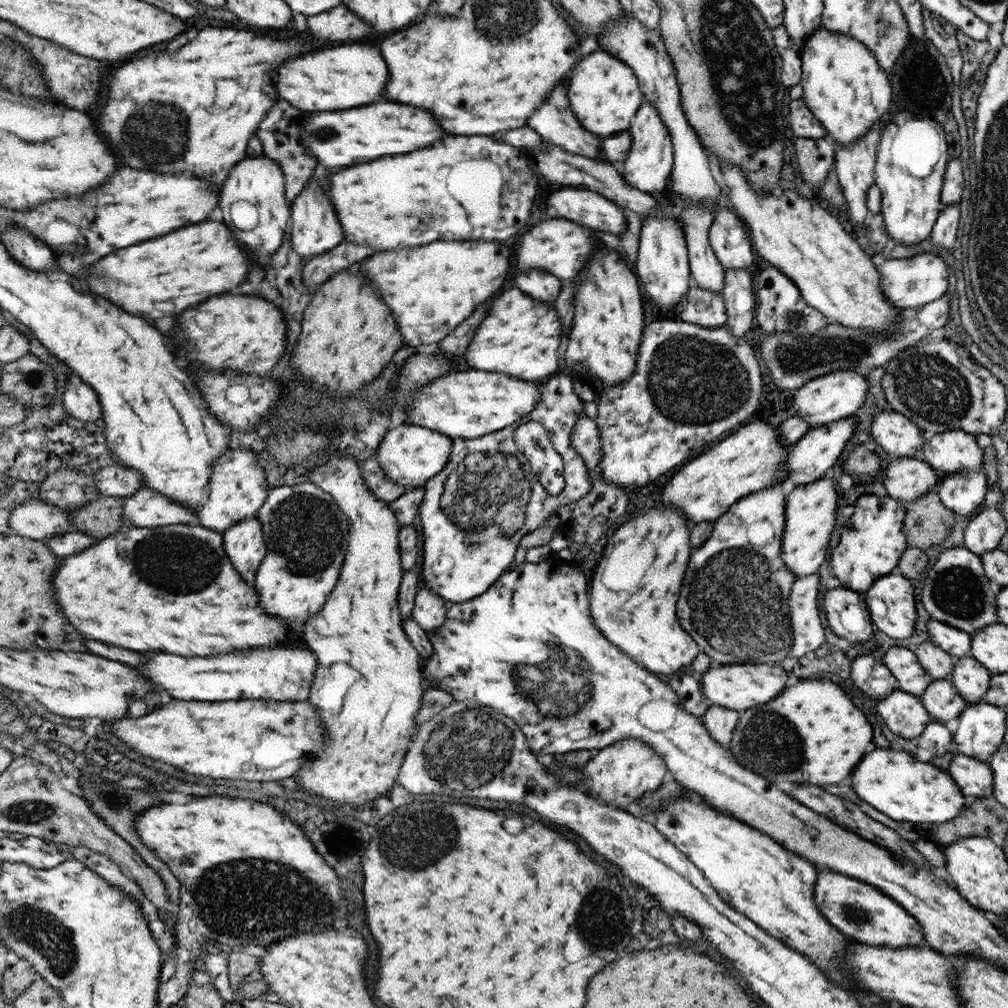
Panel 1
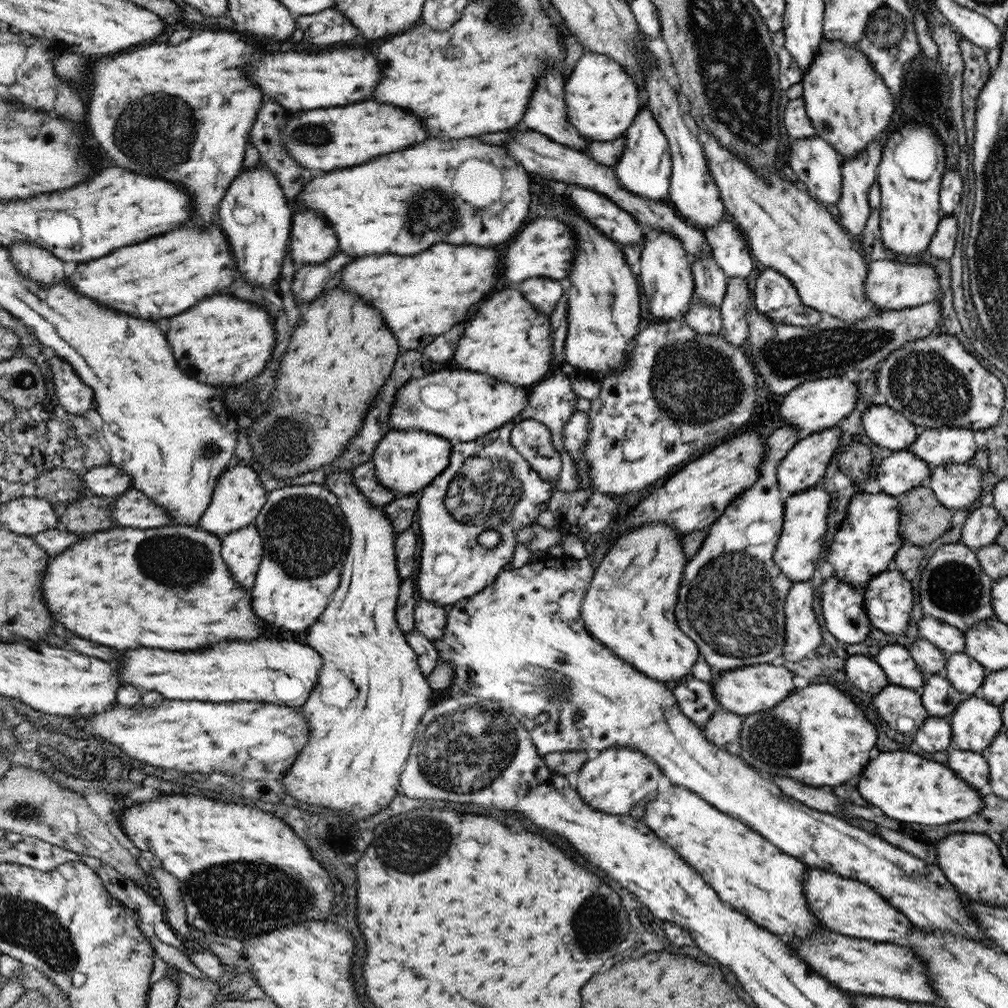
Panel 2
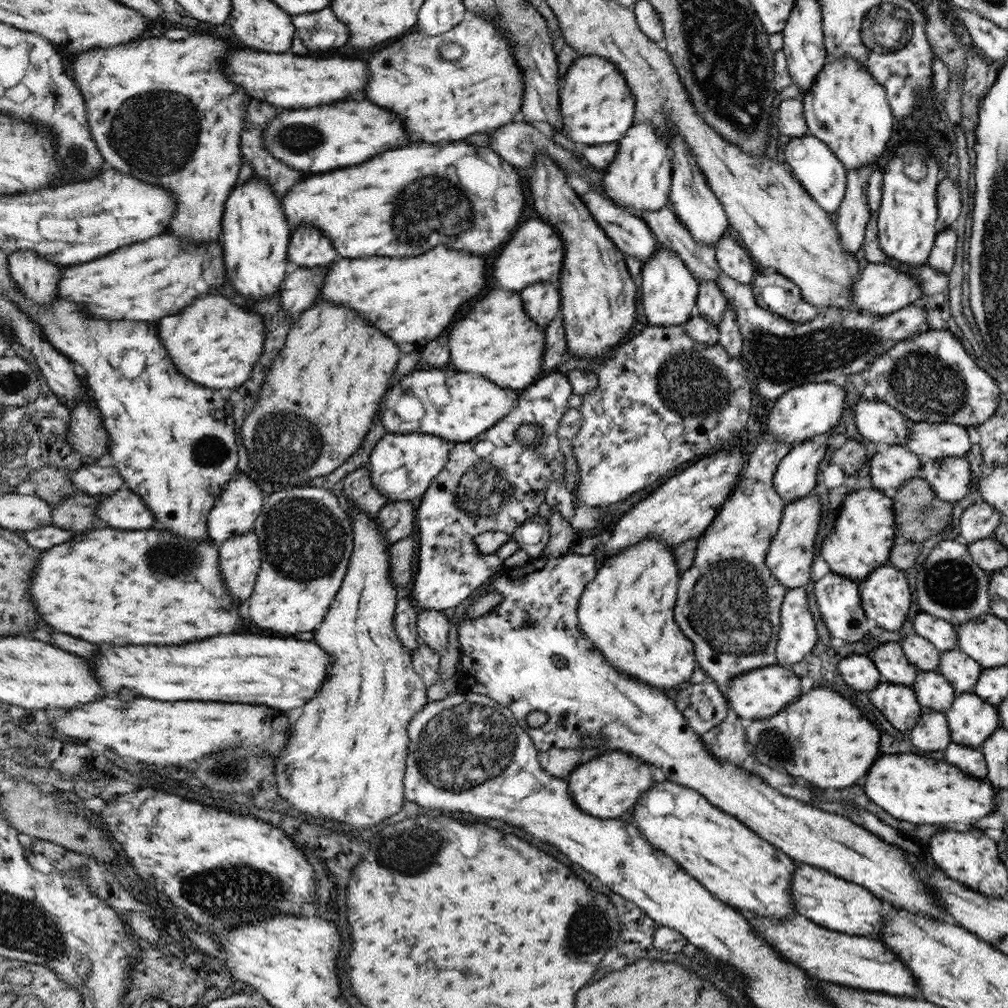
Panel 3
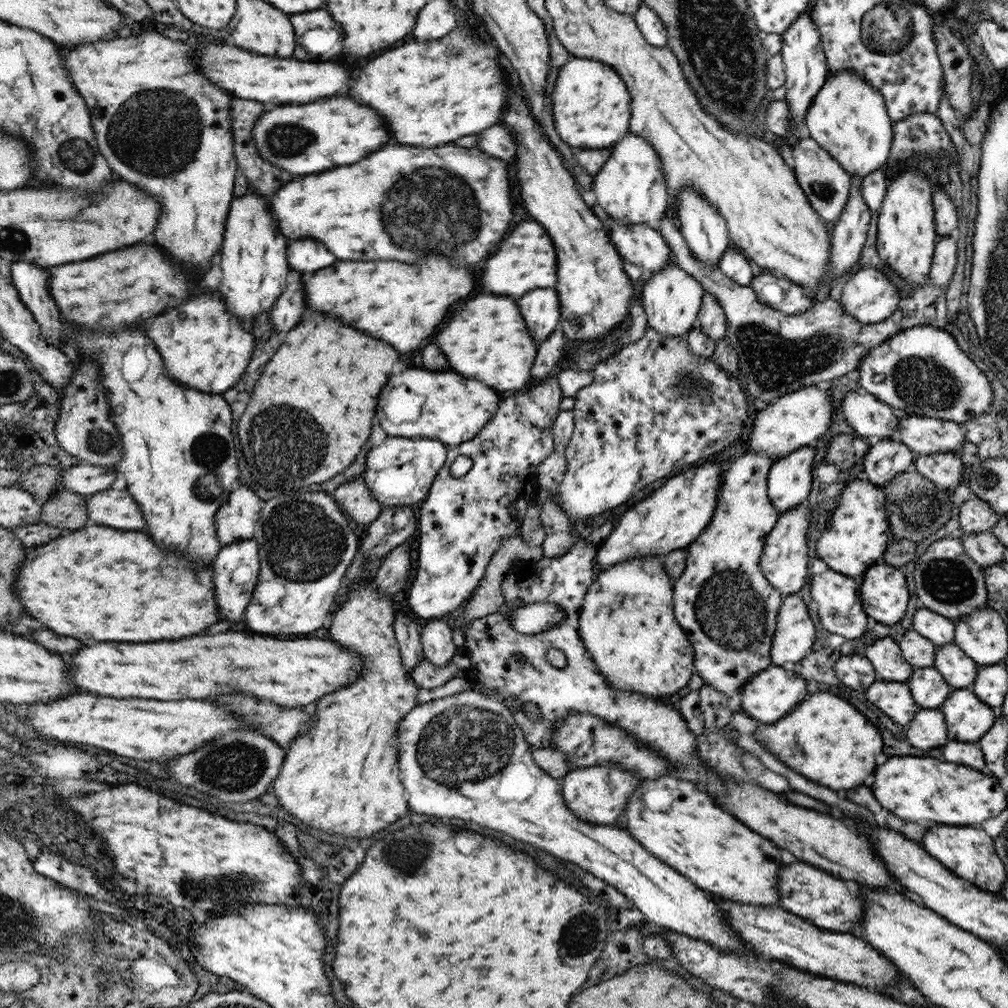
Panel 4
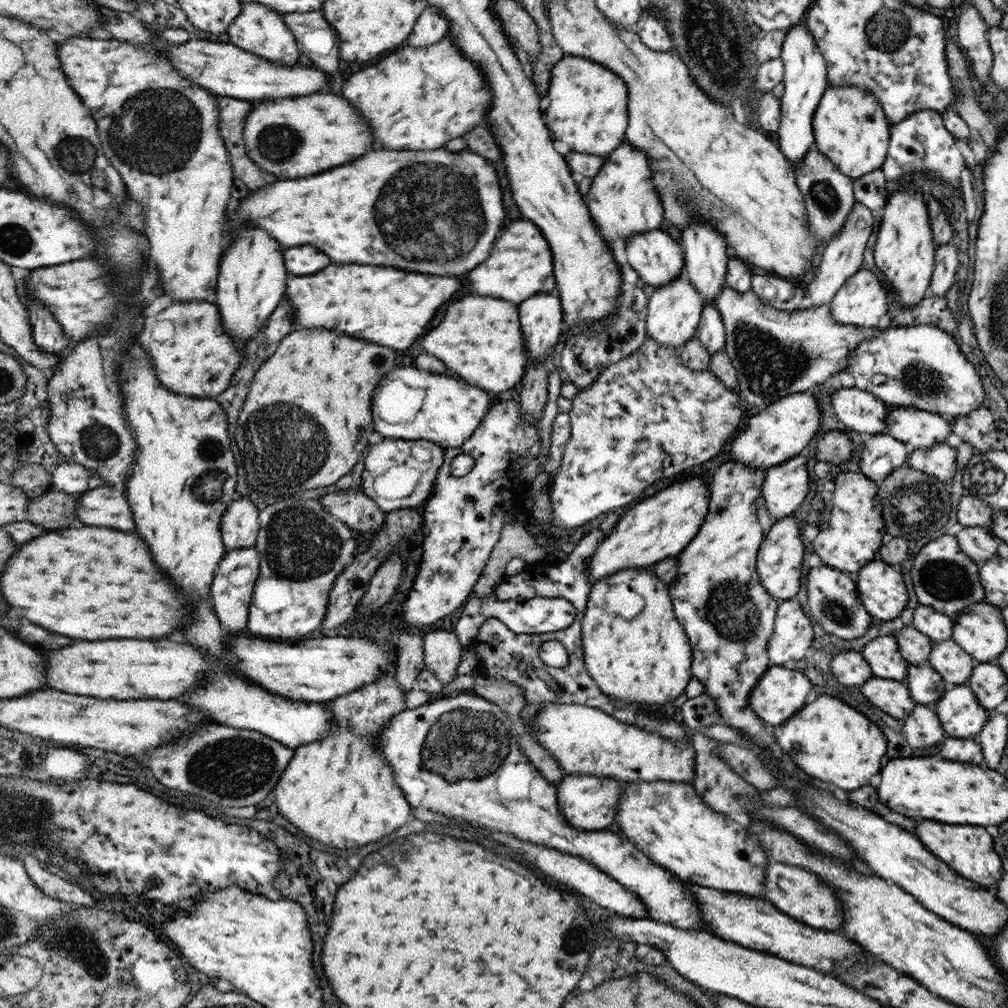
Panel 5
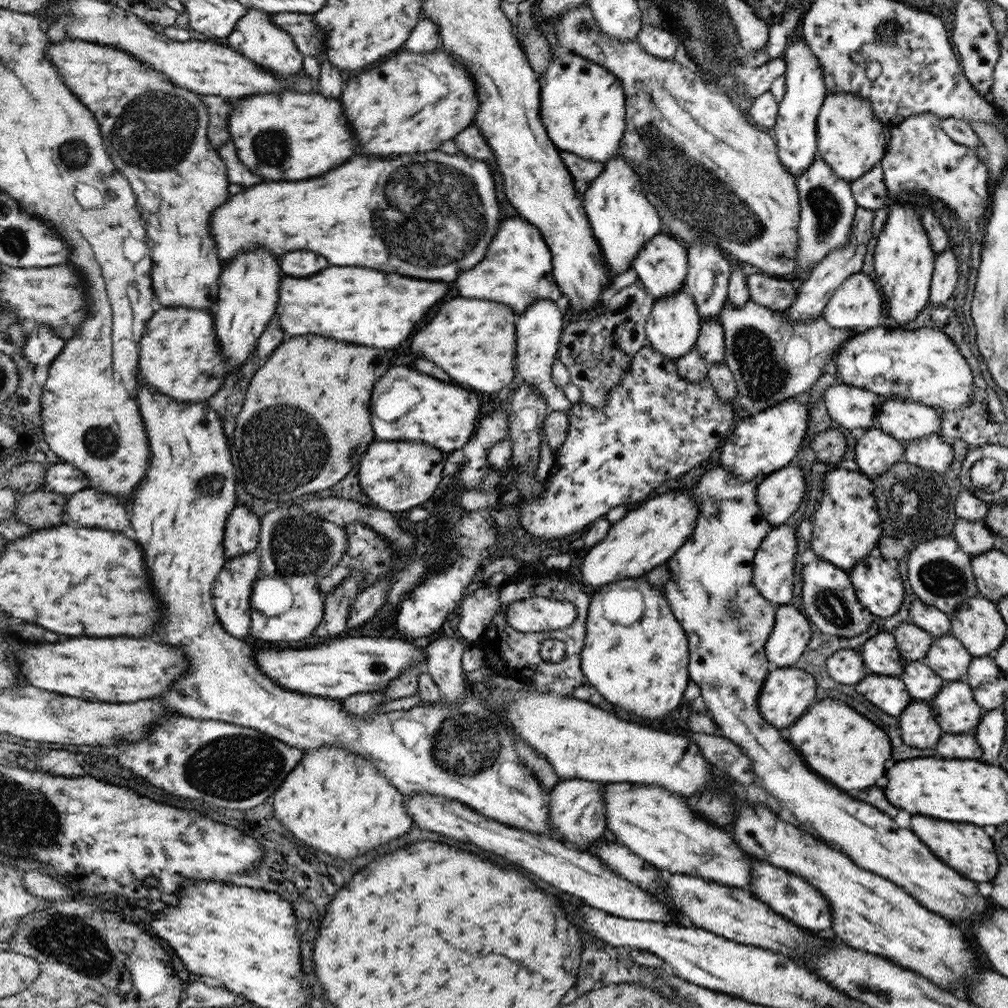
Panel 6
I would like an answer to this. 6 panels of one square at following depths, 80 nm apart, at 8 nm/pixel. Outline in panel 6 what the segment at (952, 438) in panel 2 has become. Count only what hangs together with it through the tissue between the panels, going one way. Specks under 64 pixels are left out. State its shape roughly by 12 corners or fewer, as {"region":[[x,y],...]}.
{"region":[[882,397],[875,422],[901,442],[941,432],[922,403]]}

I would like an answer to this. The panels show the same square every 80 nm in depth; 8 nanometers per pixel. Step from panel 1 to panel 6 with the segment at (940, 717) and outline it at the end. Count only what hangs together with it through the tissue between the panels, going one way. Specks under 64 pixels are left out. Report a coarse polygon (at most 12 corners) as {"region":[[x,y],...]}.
{"region":[[923,661],[901,675],[915,700],[929,702],[946,680]]}

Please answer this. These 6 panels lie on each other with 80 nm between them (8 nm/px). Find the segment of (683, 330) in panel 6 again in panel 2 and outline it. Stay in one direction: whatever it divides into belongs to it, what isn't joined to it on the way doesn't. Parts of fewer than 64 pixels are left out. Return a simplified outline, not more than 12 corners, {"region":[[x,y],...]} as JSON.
{"region":[[644,237],[639,279],[655,322],[682,320],[696,281],[678,237]]}

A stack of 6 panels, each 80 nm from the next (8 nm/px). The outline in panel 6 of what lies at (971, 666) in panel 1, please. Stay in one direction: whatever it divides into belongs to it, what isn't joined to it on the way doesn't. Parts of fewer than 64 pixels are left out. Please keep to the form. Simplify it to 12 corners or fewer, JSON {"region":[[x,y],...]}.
{"region":[[958,637],[933,639],[924,662],[944,680],[960,681],[973,657]]}

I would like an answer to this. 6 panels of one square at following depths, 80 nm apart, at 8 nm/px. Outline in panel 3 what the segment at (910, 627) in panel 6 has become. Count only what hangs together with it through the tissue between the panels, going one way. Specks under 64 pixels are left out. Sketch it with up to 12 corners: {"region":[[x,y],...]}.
{"region":[[915,632],[901,647],[918,668],[936,671],[941,653]]}

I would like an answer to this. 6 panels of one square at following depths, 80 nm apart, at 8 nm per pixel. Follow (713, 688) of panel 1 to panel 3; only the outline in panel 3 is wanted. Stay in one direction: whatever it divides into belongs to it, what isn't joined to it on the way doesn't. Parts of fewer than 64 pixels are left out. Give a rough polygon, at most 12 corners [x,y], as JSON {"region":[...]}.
{"region":[[794,670],[745,672],[725,692],[742,719],[768,719],[800,696]]}

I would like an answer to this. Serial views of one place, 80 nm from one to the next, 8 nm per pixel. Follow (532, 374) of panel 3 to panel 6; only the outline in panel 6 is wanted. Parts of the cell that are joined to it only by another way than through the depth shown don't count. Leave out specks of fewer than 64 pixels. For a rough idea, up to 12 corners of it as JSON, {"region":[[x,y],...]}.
{"region":[[454,298],[412,340],[466,390],[514,380],[510,305]]}

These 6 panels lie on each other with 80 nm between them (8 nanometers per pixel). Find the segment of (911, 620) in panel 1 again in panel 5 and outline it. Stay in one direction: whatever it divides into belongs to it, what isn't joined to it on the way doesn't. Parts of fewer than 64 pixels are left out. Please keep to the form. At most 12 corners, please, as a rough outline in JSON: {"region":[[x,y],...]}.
{"region":[[874,558],[854,576],[874,618],[906,608],[902,574]]}

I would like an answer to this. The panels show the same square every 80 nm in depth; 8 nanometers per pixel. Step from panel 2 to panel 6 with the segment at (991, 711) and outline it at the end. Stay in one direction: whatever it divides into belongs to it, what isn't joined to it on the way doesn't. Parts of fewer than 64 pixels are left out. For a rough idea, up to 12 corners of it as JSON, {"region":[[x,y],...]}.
{"region":[[964,679],[928,703],[945,734],[971,734],[984,715]]}

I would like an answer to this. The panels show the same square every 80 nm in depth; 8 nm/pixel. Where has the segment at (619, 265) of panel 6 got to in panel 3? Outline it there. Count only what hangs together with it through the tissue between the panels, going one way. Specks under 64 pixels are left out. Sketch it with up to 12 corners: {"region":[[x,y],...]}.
{"region":[[635,122],[602,194],[641,216],[669,206],[672,161],[652,123]]}

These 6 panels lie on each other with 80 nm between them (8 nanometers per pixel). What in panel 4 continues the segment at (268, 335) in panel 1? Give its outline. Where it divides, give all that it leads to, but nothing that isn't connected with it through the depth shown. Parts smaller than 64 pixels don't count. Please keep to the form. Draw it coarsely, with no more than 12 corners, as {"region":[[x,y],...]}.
{"region":[[218,295],[154,316],[146,334],[176,384],[230,390],[254,354]]}

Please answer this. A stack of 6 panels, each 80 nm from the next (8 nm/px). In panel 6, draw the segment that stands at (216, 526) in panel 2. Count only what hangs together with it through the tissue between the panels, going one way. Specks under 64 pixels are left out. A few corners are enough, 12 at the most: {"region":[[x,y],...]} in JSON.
{"region":[[246,505],[225,526],[228,559],[257,550],[259,518]]}

